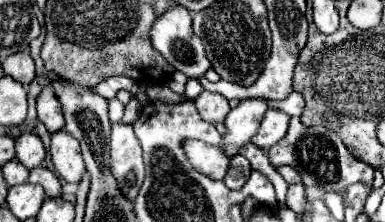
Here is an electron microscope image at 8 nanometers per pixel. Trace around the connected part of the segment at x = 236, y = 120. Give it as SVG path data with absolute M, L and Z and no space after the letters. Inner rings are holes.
M242 99L234 109L230 109L224 125L226 125L226 135L224 135L224 153L228 157L234 157L238 147L246 145L252 135L258 131L262 117L268 109L266 99Z

